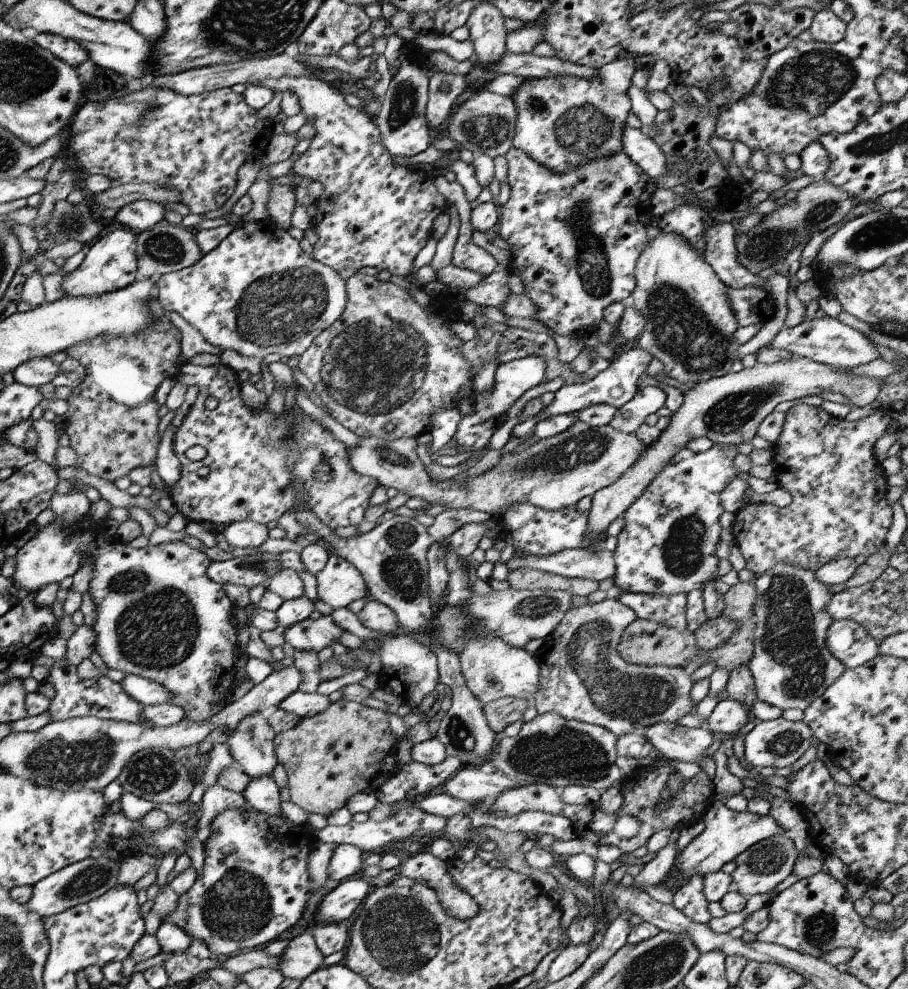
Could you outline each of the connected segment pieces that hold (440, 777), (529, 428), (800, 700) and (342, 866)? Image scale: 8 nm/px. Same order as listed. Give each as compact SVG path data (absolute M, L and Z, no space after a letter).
M446 756L433 766L413 761L403 765L398 773L394 773L376 790L376 800L397 803L404 797L417 797L439 791L442 784L460 768L460 760L452 756Z
M635 345L631 350L623 352L617 358L613 357L611 364L599 372L594 378L591 378L585 383L575 383L572 385L562 385L554 392L554 399L551 403L543 407L536 415L520 420L515 424L510 431L511 439L527 439L534 434L534 426L543 419L555 415L567 415L569 413L576 414L582 408L587 408L591 405L606 404L614 406L618 409L623 406L637 390L636 380L639 378L641 372L651 359L650 354L643 349L637 348Z
M782 562L775 563L768 571L757 575L751 583L755 589L752 606L754 645L746 666L753 679L755 699L777 706L782 711L789 708L806 709L845 670L844 664L830 653L825 642L826 630L832 621L826 608L833 594L826 584L816 579L813 571Z
M353 845L335 846L328 864L328 879L341 882L347 876L360 872L364 855L362 850Z

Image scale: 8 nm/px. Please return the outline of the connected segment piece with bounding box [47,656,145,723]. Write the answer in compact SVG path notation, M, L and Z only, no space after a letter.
M63 656L55 659L48 669L47 681L51 682L55 695L50 700L48 713L51 721L60 721L71 717L94 716L100 719L113 719L128 723L143 723L140 705L127 696L119 683L110 681L104 674L90 679L80 679L76 666L69 664Z

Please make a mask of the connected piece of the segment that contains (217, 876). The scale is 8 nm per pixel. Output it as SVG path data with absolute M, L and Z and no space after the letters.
M247 804L239 810L228 808L216 814L202 839L204 859L201 873L196 874L193 884L183 896L178 896L173 911L160 922L174 924L192 940L203 942L211 957L216 959L226 958L237 950L257 949L289 930L301 918L305 902L312 892L306 860L316 844L308 825L294 828L287 824L283 813L274 819L280 819L280 822L270 822L269 816Z

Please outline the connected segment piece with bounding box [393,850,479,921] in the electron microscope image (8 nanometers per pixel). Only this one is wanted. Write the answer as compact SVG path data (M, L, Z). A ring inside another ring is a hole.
M419 850L402 860L393 869L394 874L412 881L420 881L431 888L436 895L437 903L451 918L466 921L476 915L479 905L467 892L461 890L449 876L446 862Z

